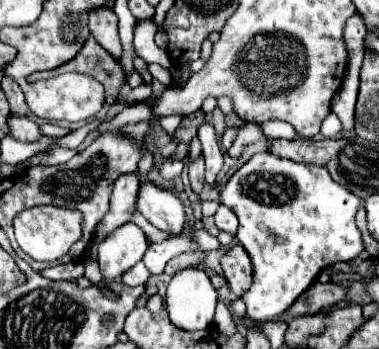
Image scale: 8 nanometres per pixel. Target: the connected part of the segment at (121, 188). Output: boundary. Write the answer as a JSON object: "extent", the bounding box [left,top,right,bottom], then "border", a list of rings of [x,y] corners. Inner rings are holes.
{"extent":[81,173,139,263],"border":[[[133,173],[117,177],[115,187],[113,187],[113,195],[111,195],[111,211],[107,213],[107,217],[103,217],[99,221],[99,225],[95,229],[95,235],[89,241],[89,245],[85,249],[85,257],[81,259],[81,263],[95,261],[99,241],[103,241],[103,237],[107,237],[119,225],[129,221],[129,213],[135,209],[135,191],[137,191],[137,187],[139,187],[139,179]]]}

